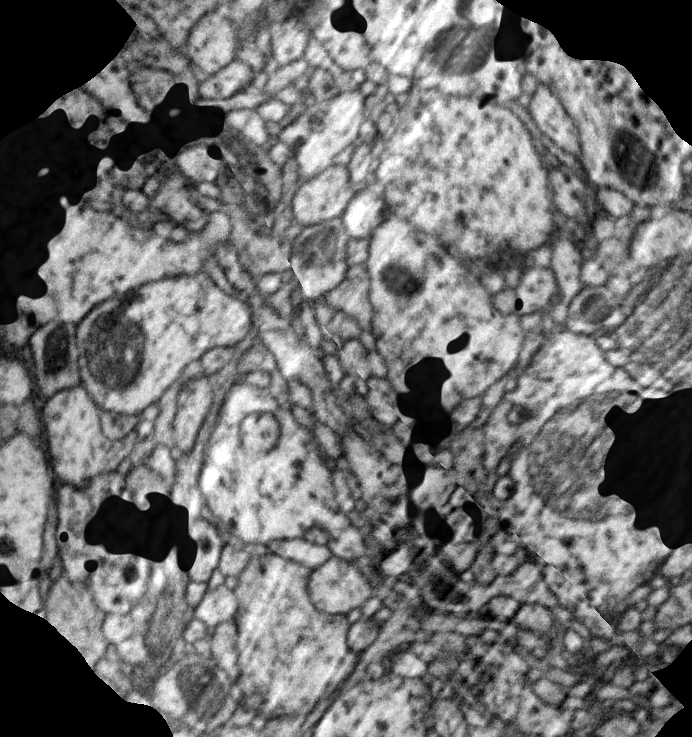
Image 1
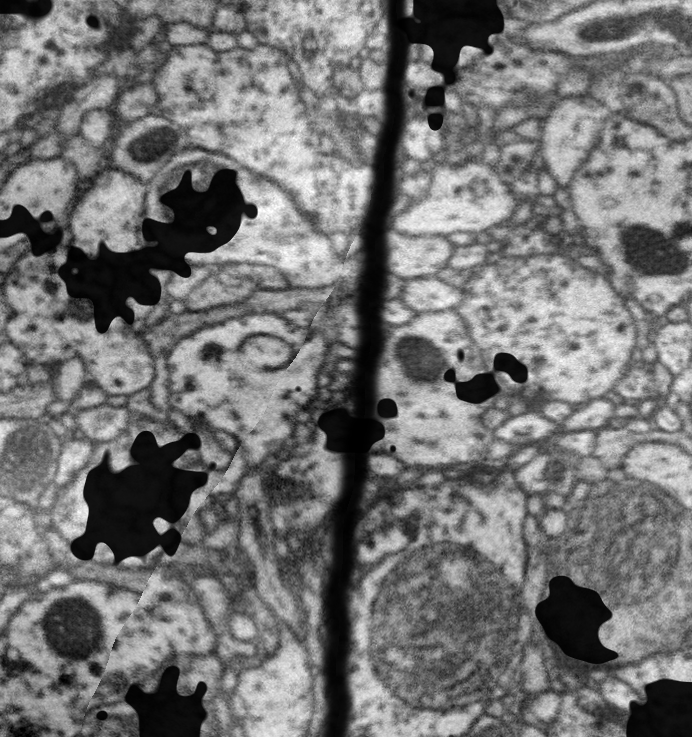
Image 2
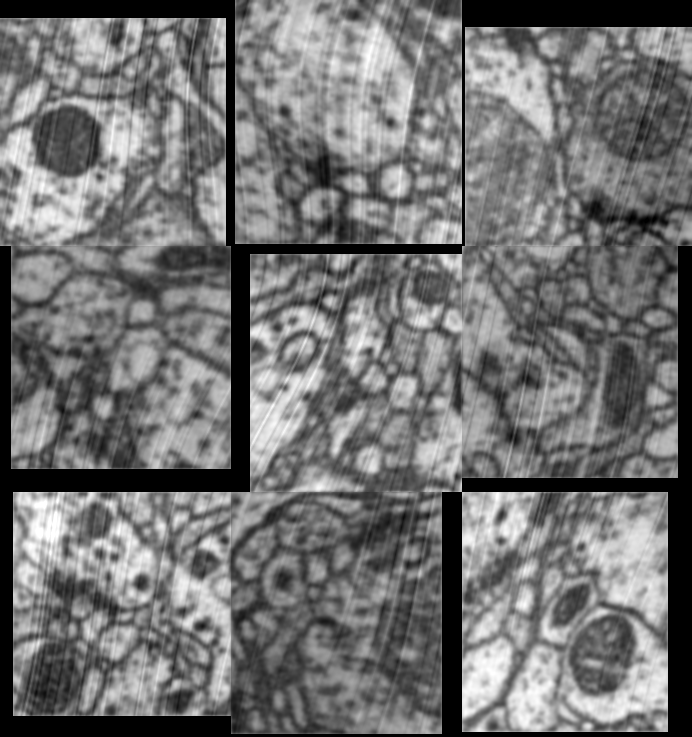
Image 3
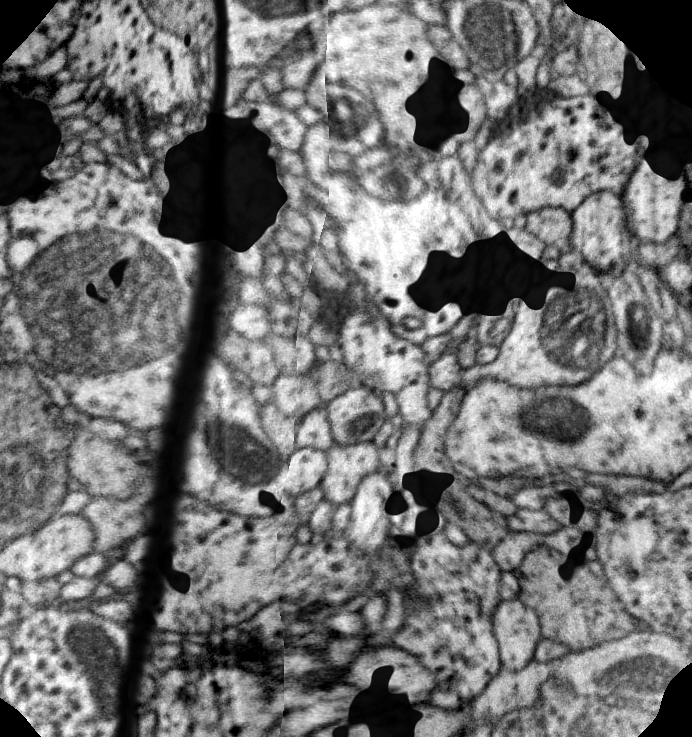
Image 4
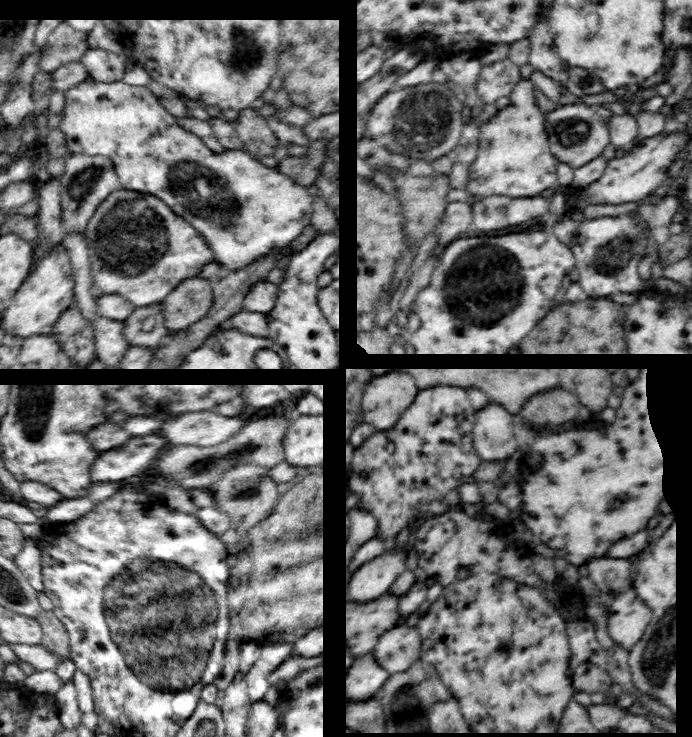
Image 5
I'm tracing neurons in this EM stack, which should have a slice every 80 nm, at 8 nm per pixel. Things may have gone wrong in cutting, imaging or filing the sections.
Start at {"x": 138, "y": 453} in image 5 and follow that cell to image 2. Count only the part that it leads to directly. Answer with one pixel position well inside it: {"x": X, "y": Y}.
{"x": 521, "y": 429}

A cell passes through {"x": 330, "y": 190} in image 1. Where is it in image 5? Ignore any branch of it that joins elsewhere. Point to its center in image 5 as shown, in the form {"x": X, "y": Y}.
{"x": 361, "y": 626}

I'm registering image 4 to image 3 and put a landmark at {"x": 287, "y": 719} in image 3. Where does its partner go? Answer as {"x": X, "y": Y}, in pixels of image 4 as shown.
{"x": 105, "y": 143}

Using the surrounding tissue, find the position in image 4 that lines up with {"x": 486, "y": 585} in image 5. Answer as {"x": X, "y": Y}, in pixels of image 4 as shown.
{"x": 248, "y": 605}

